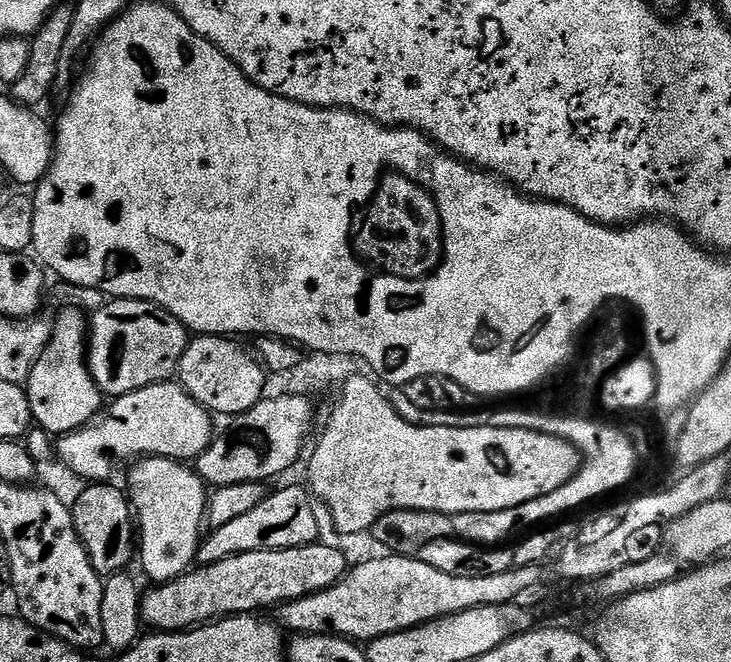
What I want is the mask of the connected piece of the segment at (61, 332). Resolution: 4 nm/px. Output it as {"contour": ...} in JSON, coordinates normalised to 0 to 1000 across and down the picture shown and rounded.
{"contour":[[[93,465],[71,491],[71,514],[41,563],[36,579],[44,633],[66,653],[92,656],[131,633],[145,600],[120,557],[123,489],[104,465]]]}

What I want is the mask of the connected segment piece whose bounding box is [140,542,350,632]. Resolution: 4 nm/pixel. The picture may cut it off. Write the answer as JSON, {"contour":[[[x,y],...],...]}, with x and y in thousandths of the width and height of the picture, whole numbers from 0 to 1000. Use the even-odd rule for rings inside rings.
{"contour":[[[434,819],[412,828],[387,828],[386,831],[347,831],[337,837],[316,840],[304,849],[264,856],[252,869],[245,870],[242,876],[204,887],[204,894],[196,896],[192,909],[192,929],[196,941],[201,947],[204,943],[204,950],[215,955],[254,955],[260,949],[304,937],[309,931],[350,927],[357,923],[354,918],[372,921],[398,906],[419,903],[424,897],[446,891],[471,872],[479,853],[469,834],[460,828],[458,820],[443,820]]]}

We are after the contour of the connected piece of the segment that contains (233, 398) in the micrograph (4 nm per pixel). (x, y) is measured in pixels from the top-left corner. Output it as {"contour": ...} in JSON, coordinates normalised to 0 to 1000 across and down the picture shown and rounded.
{"contour":[[[269,506],[267,511],[259,512],[254,535],[249,538],[246,560],[244,563],[245,580],[248,580],[275,613],[285,618],[286,622],[294,625],[297,630],[319,628],[319,631],[327,631],[332,628],[334,624],[341,622],[353,606],[363,603],[364,598],[364,592],[361,592],[364,557],[341,527],[339,533],[328,520],[332,518],[309,508]]]}

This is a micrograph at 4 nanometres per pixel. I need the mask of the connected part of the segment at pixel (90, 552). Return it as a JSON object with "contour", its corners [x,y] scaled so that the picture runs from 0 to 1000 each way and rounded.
{"contour":[[[126,728],[109,743],[104,761],[97,763],[98,781],[107,813],[129,855],[129,861],[137,866],[138,872],[146,873],[159,866],[168,866],[175,856],[174,852],[182,850],[183,841],[189,834],[189,810],[183,802],[183,769],[172,748],[168,736],[157,737],[153,728]]]}

